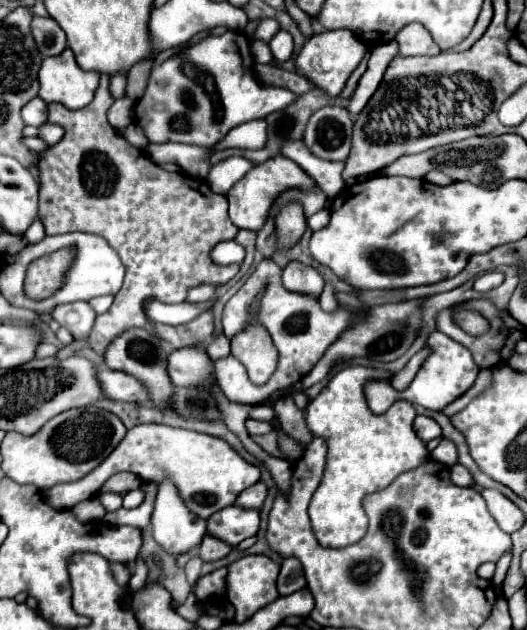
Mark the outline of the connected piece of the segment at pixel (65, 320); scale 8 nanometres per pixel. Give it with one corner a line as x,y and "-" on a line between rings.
74,302
68,306
58,306
52,312
52,316
60,326
64,326
72,332
74,340
86,340
92,324
96,320
96,312
90,310
88,302

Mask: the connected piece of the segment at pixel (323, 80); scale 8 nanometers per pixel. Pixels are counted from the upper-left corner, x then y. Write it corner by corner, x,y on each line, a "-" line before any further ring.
346,28
326,30
322,34
314,34
312,38
308,38
308,42
304,44
304,48
296,58
296,72
306,76
314,86
318,88
324,86
320,90
324,90
328,96
336,96
344,88
348,76
356,70
364,54
366,54
366,44
360,42
360,38
356,38
356,34
352,34
350,30

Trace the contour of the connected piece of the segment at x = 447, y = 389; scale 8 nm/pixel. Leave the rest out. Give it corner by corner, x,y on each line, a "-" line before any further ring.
432,332
426,340
426,346
430,348
430,356
422,362
412,384
404,392
400,392
400,398
420,404
428,410
444,410
444,406
462,396
474,384
480,368
472,360
472,354
466,346
458,344
456,340
448,338
442,332

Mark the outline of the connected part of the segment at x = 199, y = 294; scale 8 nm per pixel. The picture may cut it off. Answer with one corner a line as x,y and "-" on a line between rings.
200,284
188,290
186,300
188,302
204,302
204,300
212,300
214,298
214,286
212,284

